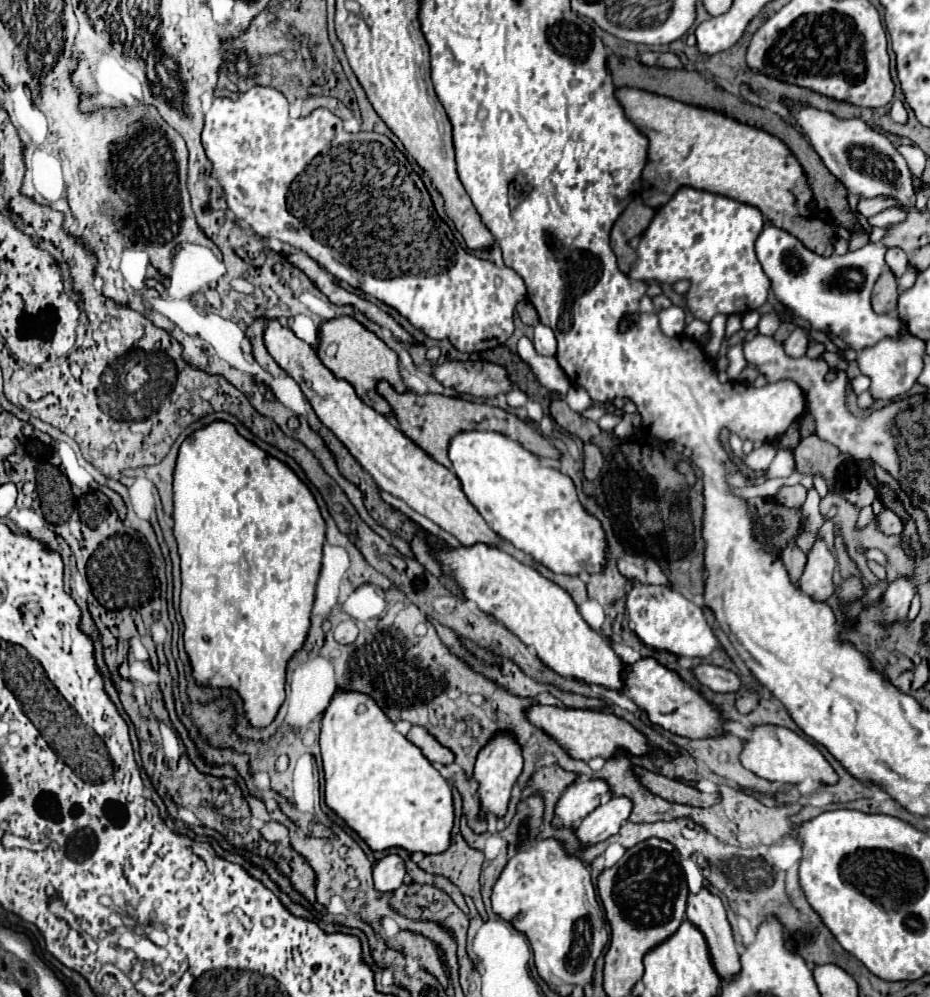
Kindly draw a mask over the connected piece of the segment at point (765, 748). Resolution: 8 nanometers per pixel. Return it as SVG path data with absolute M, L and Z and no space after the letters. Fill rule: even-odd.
M779 725L751 727L751 735L741 749L741 765L763 779L777 781L777 783L797 785L807 777L823 783L837 783L837 773L821 755L821 751L809 741L805 741L803 737L799 737L797 733L793 733L791 729L779 727Z

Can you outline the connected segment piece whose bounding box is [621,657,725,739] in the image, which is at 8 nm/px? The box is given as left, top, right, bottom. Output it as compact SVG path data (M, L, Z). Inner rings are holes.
M643 657L635 663L625 663L621 673L621 693L627 695L641 711L647 713L649 721L655 725L661 725L663 729L683 735L683 737L713 737L721 733L721 725L725 723L719 715L719 711L709 705L697 691L693 691L681 677L659 665L653 657Z

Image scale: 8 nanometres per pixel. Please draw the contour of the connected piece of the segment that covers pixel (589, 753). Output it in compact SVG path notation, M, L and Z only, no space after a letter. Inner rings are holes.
M535 703L525 709L525 717L531 725L545 731L555 743L559 743L571 759L583 759L589 761L593 757L611 757L617 751L629 751L633 755L643 753L643 737L631 729L625 721L619 721L619 717L611 717L611 713L601 713L593 709L569 709L565 705L541 705Z

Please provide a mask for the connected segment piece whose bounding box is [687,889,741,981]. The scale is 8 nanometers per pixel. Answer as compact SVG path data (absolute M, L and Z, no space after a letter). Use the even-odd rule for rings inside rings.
M701 889L697 895L691 895L689 901L687 901L687 919L703 933L703 937L705 937L705 941L707 941L707 947L709 947L711 963L713 963L717 975L719 975L723 981L731 981L733 977L737 977L739 971L741 971L739 951L737 951L735 941L733 941L731 925L729 925L729 921L727 921L725 907L723 907L721 899L719 899L717 895L711 895L707 889Z

